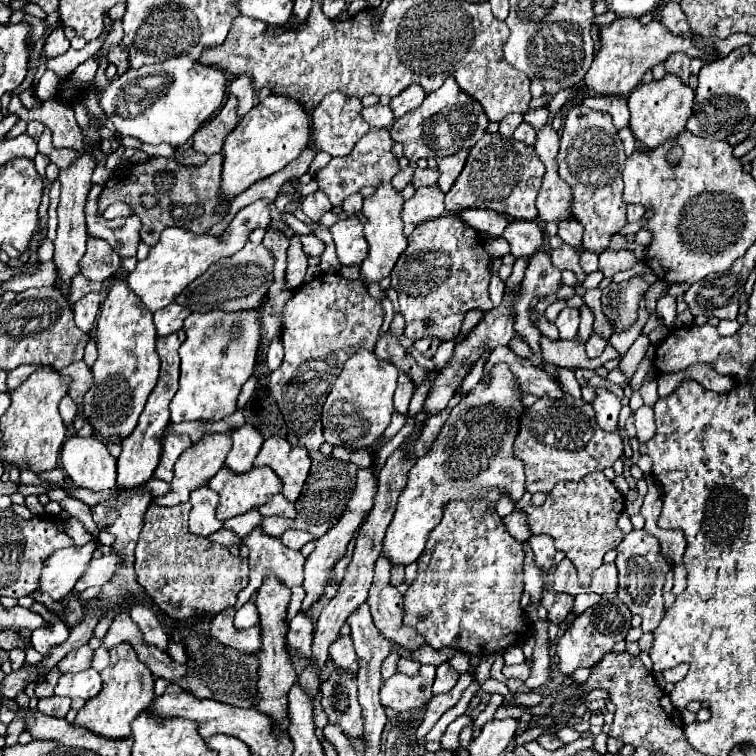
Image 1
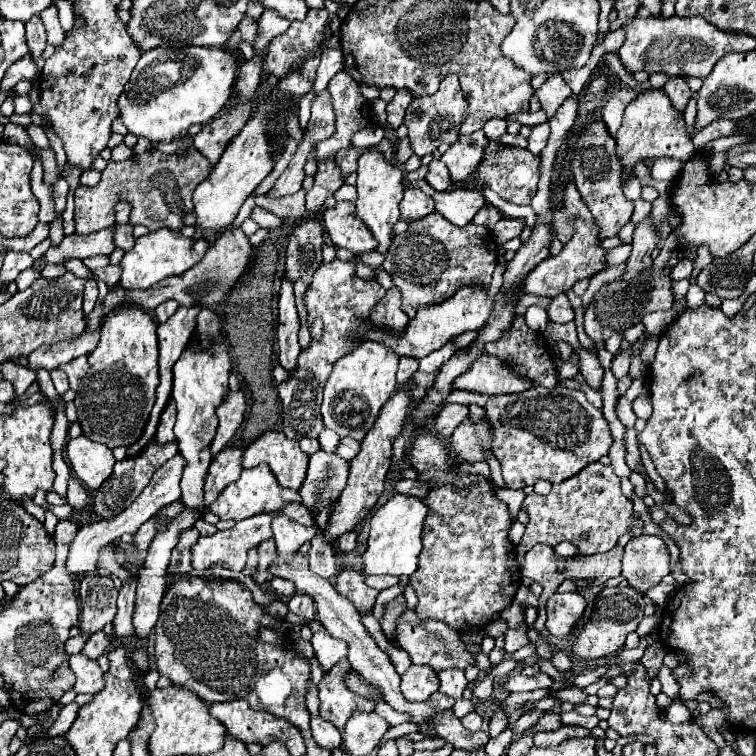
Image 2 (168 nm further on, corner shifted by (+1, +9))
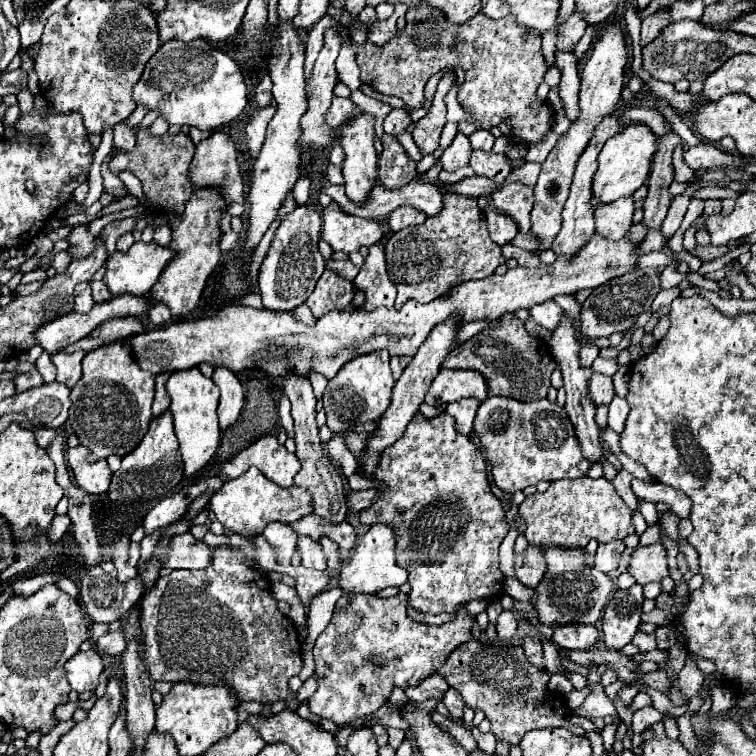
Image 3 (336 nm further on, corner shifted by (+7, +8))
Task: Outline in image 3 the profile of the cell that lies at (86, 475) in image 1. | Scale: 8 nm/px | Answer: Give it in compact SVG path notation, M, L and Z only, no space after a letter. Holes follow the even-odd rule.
M82 444L76 448L68 448L68 466L72 468L74 480L80 488L88 494L104 494L112 480L112 470L108 468L106 460L88 462L88 448Z

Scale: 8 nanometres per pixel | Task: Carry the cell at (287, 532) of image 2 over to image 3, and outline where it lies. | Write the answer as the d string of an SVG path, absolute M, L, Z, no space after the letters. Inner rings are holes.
M268 524L268 528L264 530L262 536L272 546L272 550L276 554L276 560L280 564L288 566L294 550L296 550L296 540L298 540L296 532L292 532L292 528L286 526L286 524Z

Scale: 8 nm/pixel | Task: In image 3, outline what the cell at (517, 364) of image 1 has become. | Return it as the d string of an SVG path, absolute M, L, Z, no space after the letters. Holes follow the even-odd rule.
M440 370L440 374L434 378L430 390L426 392L426 404L440 406L450 404L462 398L478 398L486 400L486 384L484 378L478 376L478 372L468 370Z

